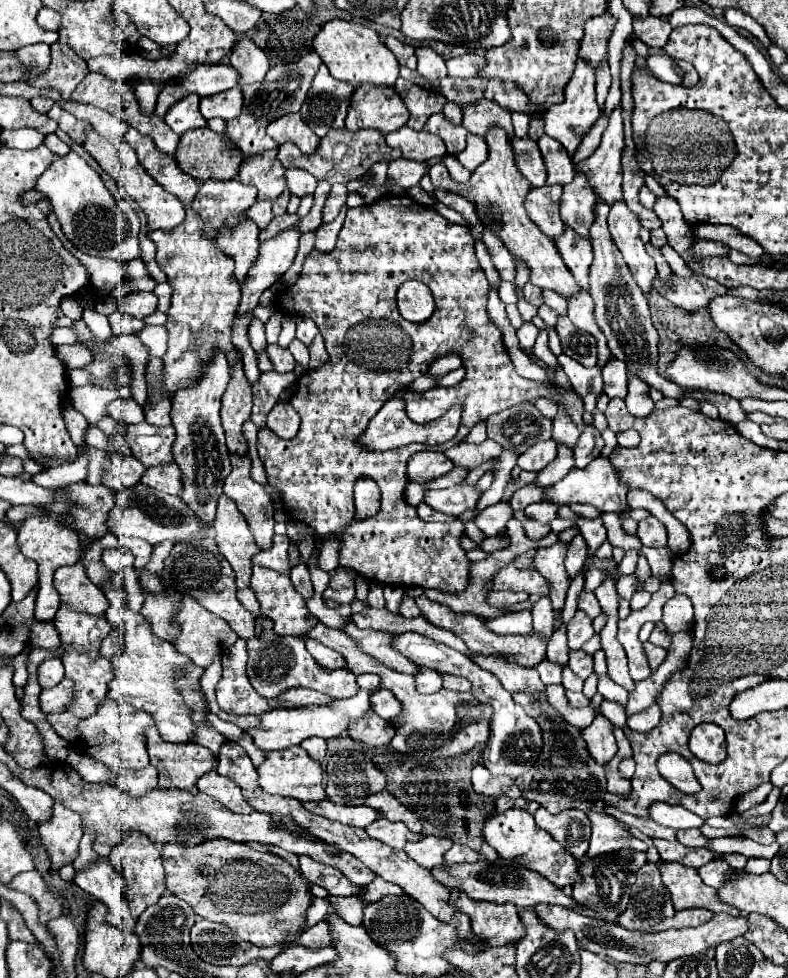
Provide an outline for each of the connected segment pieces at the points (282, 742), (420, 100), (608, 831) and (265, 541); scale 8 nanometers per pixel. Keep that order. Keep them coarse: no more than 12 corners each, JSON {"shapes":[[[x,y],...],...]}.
{"shapes":[[[369,696],[331,706],[275,708],[247,728],[253,744],[283,750],[335,738],[371,710]],[[399,78],[395,90],[411,114],[407,126],[423,130],[441,112],[441,94]],[[587,814],[593,824],[589,858],[617,850],[647,852],[613,816]],[[231,454],[223,492],[235,500],[261,550],[273,546],[273,502],[251,476]]]}

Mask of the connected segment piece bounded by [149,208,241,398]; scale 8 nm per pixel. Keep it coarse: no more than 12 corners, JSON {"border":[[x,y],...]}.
{"border":[[191,208],[151,232],[173,288],[163,386],[193,388],[233,350],[233,260]]}

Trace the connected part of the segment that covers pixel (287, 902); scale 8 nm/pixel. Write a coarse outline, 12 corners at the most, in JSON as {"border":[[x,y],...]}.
{"border":[[225,838],[161,846],[167,888],[255,946],[301,930],[283,858]]}

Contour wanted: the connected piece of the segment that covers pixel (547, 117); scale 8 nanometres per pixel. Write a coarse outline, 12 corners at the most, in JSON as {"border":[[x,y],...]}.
{"border":[[579,58],[565,102],[543,112],[569,154],[595,124],[595,70]]}

